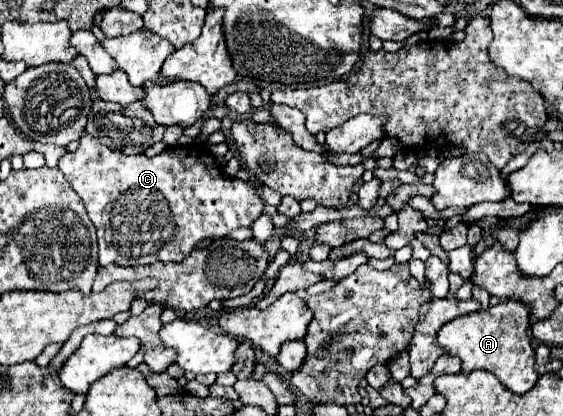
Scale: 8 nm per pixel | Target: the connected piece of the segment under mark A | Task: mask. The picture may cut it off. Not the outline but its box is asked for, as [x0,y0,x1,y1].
[437,299,539,393]

